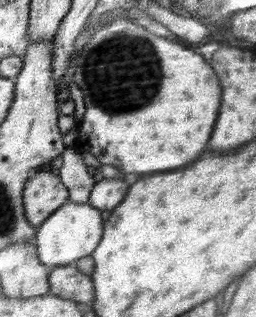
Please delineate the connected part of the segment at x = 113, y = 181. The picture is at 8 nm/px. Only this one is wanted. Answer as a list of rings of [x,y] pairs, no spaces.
[[[120,177],[104,178],[94,187],[94,192],[89,203],[102,211],[114,211],[128,197],[130,186],[132,184],[128,184],[126,178],[124,180]]]

